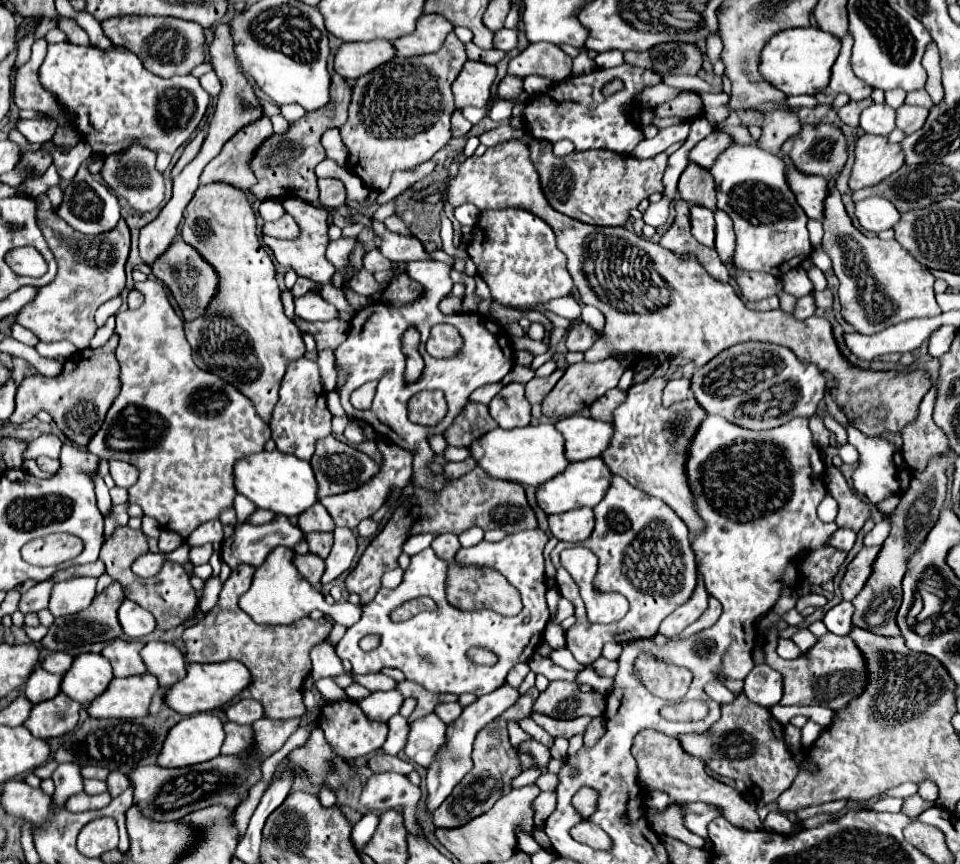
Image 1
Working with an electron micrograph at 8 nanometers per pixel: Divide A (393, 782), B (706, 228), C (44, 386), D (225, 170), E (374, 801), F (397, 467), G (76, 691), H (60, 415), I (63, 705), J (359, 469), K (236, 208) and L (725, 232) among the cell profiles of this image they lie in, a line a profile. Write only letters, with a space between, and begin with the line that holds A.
A E
B
C H
D
F
G
I
J
K
L

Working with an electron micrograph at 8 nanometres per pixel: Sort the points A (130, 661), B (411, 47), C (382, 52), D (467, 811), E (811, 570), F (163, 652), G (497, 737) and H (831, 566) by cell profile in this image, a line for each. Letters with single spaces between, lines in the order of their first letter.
A
B
C
D G
E H
F

